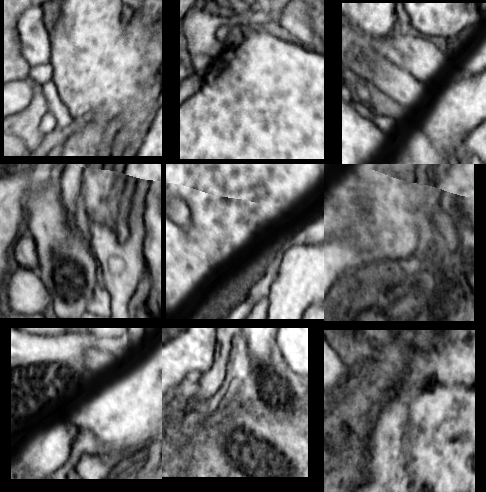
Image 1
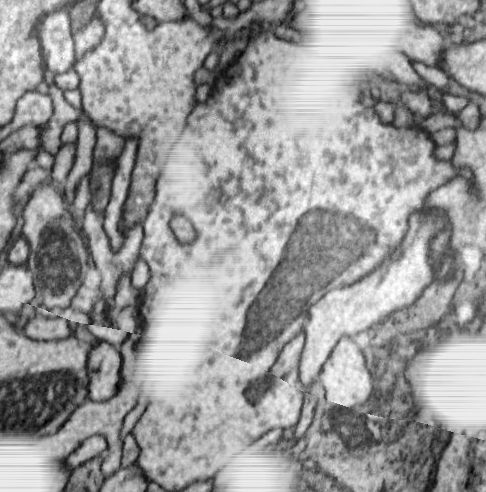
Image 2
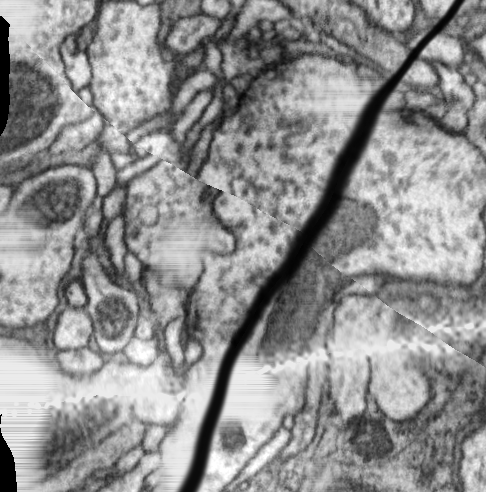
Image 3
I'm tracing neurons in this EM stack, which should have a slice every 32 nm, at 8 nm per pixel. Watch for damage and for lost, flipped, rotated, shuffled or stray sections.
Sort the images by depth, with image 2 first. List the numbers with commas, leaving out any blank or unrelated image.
2, 1, 3

